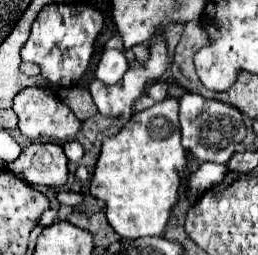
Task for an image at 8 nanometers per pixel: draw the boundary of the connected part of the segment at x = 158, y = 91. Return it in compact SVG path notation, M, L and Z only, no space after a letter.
M156 82L147 89L147 94L156 102L159 102L167 96L167 89L168 84L166 82Z

